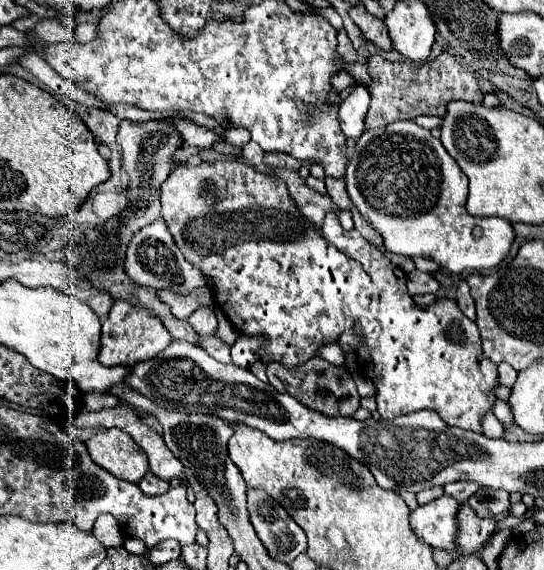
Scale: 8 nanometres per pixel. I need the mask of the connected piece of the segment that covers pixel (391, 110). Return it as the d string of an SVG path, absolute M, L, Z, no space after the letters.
M443 51L437 59L423 63L387 61L381 55L371 55L367 59L367 69L371 75L371 83L367 85L371 105L365 117L365 131L385 127L397 119L415 119L419 115L443 117L447 113L447 103L457 99L471 101L475 105L483 103L483 91L475 73L463 69L449 51Z

